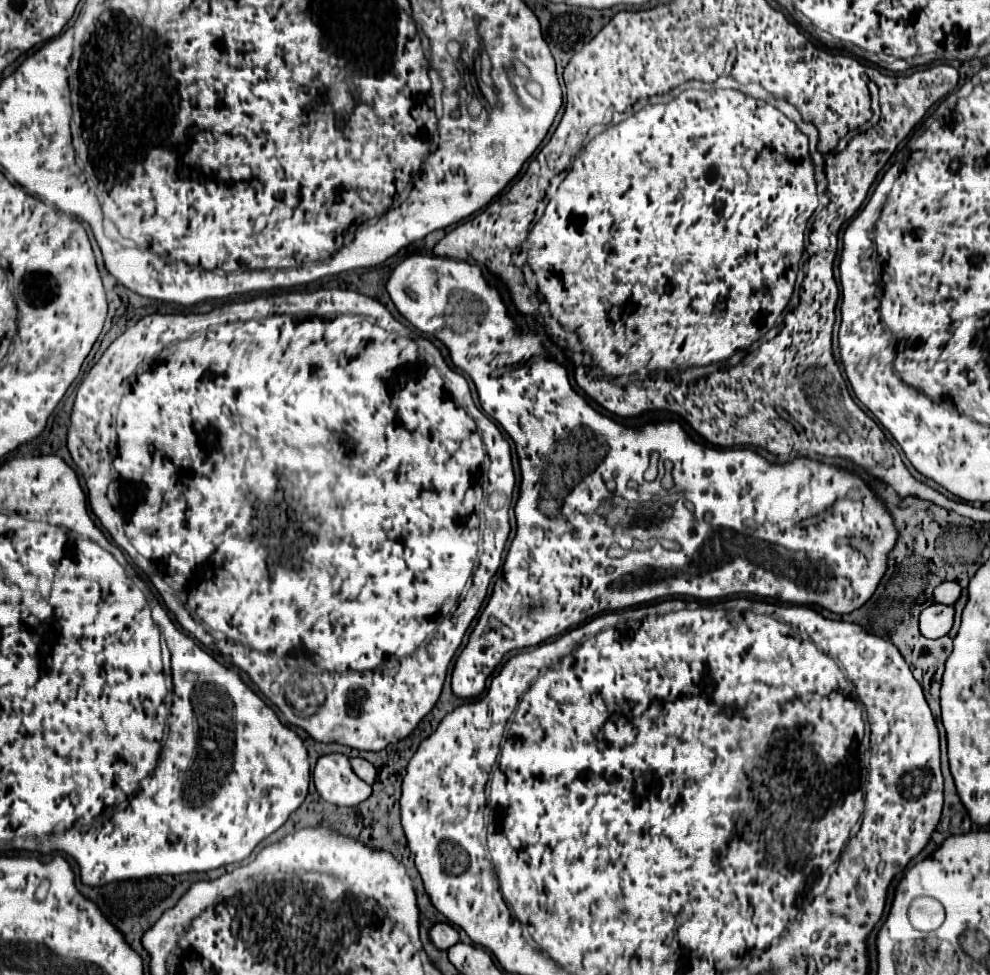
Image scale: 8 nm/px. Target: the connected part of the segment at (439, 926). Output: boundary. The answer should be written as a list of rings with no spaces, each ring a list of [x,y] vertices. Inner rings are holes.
[[[436,923],[436,925],[432,925],[430,931],[428,931],[428,935],[430,935],[430,941],[438,949],[448,949],[454,943],[458,943],[458,931],[452,925],[448,925],[448,923]]]

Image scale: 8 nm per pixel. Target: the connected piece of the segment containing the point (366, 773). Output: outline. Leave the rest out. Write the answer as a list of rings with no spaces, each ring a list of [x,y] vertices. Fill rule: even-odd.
[[[352,757],[352,759],[350,759],[350,765],[352,765],[354,773],[356,773],[360,779],[364,779],[366,783],[374,783],[374,779],[376,779],[376,769],[374,769],[366,759]]]

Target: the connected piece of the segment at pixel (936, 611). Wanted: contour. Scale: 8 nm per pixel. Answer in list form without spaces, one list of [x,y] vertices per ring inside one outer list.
[[[932,603],[922,609],[920,613],[920,633],[926,639],[938,639],[944,637],[954,623],[954,607]]]

